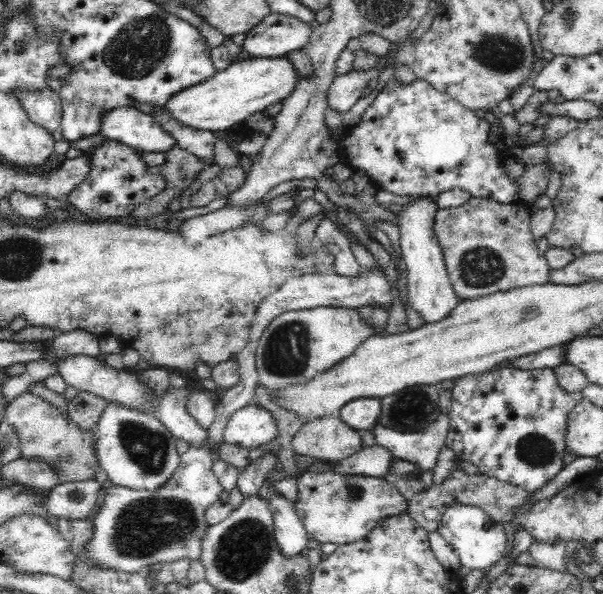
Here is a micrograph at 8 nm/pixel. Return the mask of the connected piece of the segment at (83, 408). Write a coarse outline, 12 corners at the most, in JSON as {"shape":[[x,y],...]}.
{"shape":[[79,392],[65,411],[80,430],[94,430],[106,400]]}

